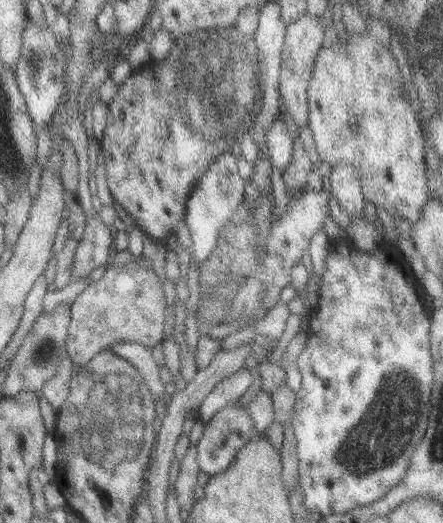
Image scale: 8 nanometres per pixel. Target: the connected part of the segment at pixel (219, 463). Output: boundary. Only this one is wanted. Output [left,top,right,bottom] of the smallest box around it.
[195,405,255,476]

